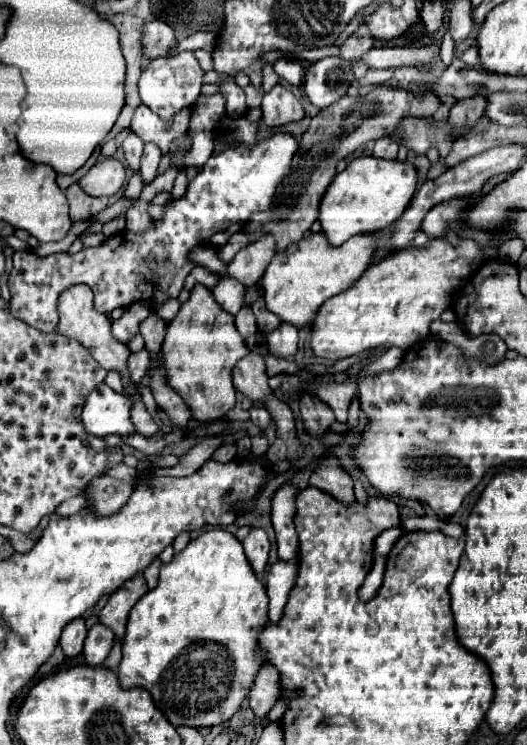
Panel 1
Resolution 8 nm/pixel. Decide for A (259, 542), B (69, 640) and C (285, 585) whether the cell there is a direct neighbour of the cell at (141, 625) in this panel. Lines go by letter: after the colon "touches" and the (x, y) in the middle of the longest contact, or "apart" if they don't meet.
A: touches (248, 561)
B: apart
C: touches (267, 600)

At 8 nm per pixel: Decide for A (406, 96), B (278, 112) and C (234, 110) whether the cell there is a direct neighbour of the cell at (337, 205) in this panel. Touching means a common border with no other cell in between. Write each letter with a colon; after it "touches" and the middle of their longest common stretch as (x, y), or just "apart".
A: touches (324, 194)
B: apart
C: apart

